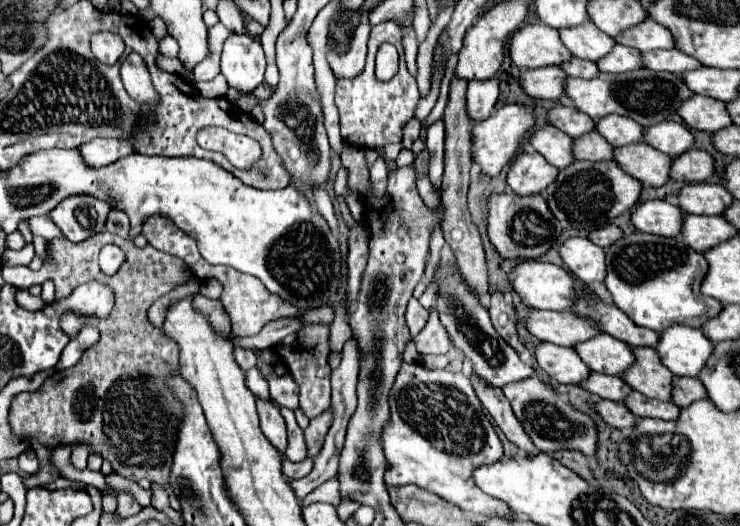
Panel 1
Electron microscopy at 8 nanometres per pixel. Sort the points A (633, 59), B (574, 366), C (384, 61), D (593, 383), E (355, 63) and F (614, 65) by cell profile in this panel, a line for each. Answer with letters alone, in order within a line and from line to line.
A F
B
C
D
E

